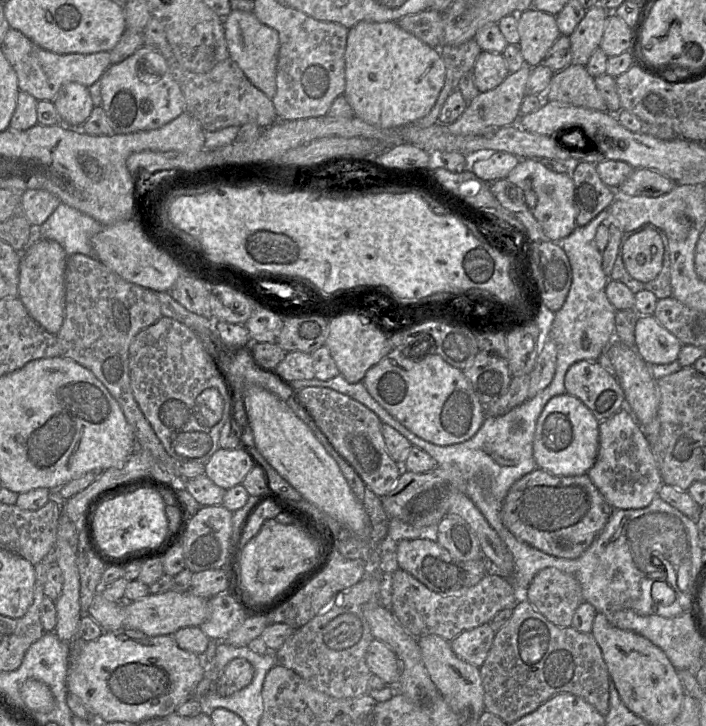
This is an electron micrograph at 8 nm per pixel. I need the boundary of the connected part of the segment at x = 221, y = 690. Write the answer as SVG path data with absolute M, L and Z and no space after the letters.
M245 658L231 660L215 682L215 692L227 697L248 686L254 678L254 667Z

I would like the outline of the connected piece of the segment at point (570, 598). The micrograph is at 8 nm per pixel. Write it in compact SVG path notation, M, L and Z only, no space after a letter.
M554 567L539 571L528 586L528 602L560 628L572 626L578 606L585 602L579 582Z

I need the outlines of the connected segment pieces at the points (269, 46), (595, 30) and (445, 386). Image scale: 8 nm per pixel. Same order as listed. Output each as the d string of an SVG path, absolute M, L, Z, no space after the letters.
M231 10L223 19L229 57L237 63L245 76L257 89L272 99L276 94L276 68L279 35L276 30L262 24L252 12Z
M597 4L586 11L584 18L569 36L572 64L586 66L595 50L600 48L609 17L608 9Z
M420 344L419 349L413 350L413 345L400 345L392 349L386 356L384 356L377 364L373 365L366 372L363 382L370 393L370 395L386 409L396 420L405 426L412 433L418 437L440 446L447 446L457 443L462 443L472 438L485 420L485 406L480 403L476 394L473 391L472 385L464 372L449 363L447 363L440 355L428 353L428 345Z

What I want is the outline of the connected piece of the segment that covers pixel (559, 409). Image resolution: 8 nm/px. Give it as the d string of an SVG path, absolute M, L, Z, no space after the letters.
M568 393L552 397L536 423L533 457L537 468L556 476L587 474L598 455L599 423L593 412L577 397Z

